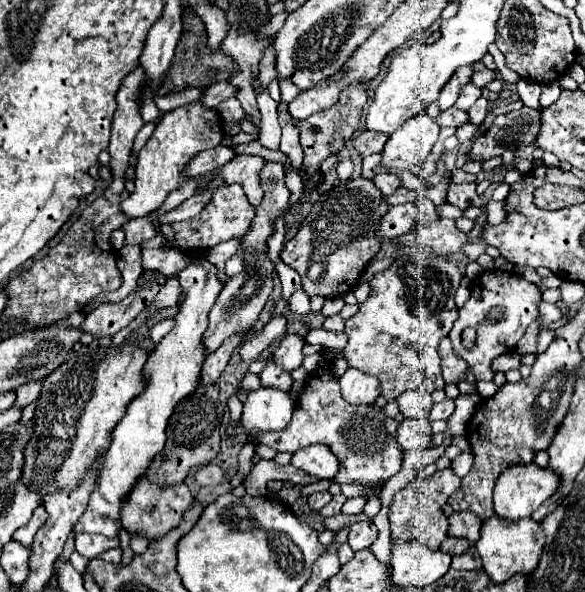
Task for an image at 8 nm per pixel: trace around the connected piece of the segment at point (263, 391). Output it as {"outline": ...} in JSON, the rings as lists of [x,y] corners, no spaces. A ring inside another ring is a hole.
{"outline":[[[265,386],[251,392],[247,396],[247,402],[243,404],[241,418],[247,440],[253,442],[251,438],[253,430],[283,430],[291,420],[293,410],[295,400],[289,396],[289,392]]]}

